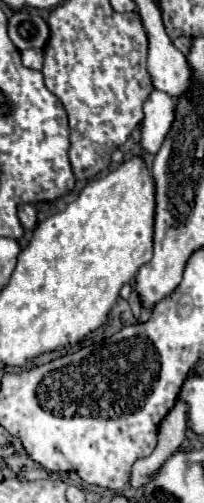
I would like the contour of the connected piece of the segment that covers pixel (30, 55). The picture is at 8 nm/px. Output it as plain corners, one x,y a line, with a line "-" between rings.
26,49
22,51
22,63
30,69
42,69
44,61
44,51
42,49

